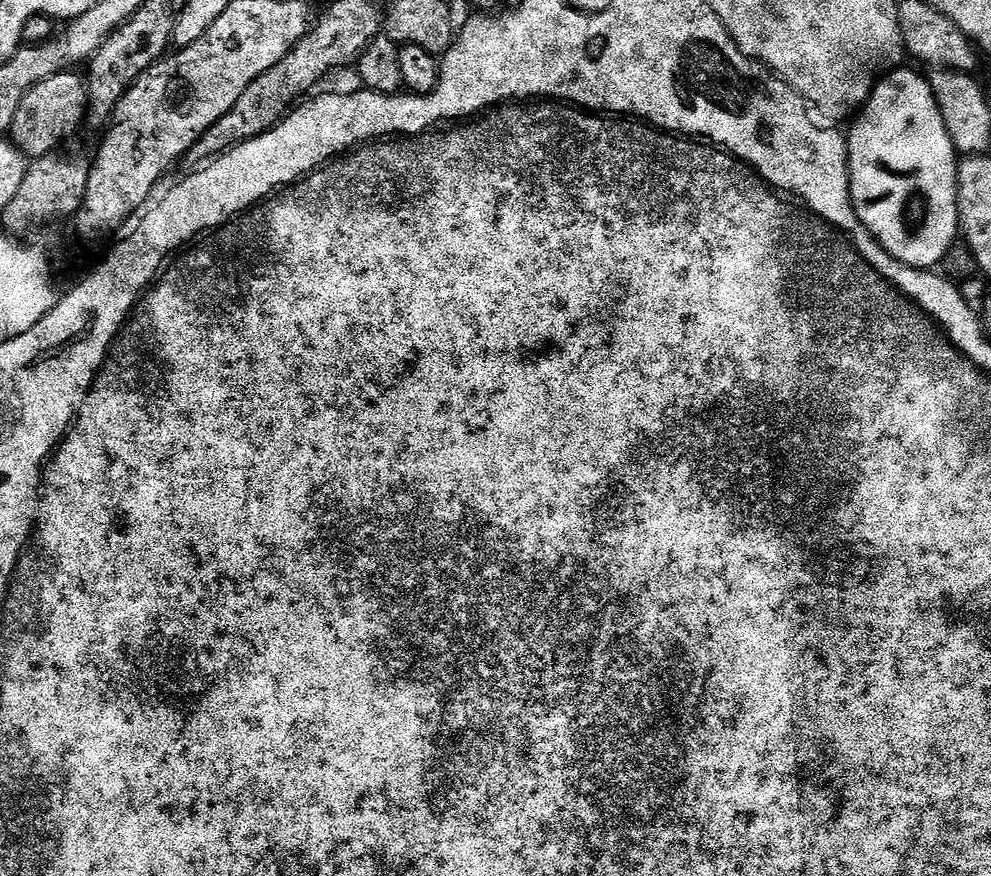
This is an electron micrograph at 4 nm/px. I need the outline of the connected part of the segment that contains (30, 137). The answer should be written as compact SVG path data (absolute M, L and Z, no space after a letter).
M75 71L55 72L50 78L46 78L42 82L38 82L24 95L22 102L18 106L18 110L14 114L14 122L12 123L12 131L10 139L25 156L35 158L37 156L50 156L57 151L56 148L60 144L60 140L64 140L76 127L83 121L86 116L88 106L88 85L83 75L75 76Z

